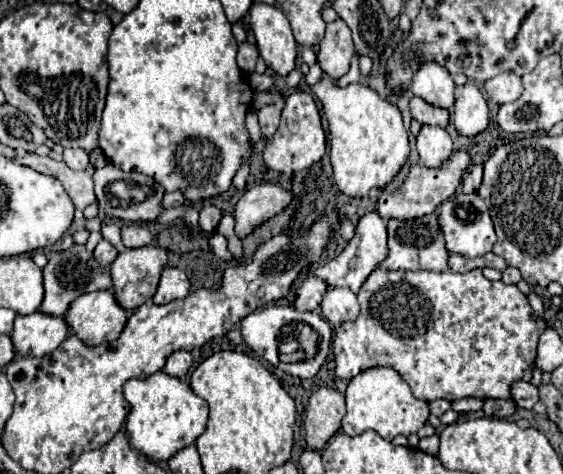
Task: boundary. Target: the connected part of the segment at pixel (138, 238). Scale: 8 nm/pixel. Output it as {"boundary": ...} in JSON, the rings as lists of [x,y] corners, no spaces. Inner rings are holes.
{"boundary":[[[126,224],[122,226],[122,242],[126,248],[138,248],[152,244],[152,234],[142,224]]]}

